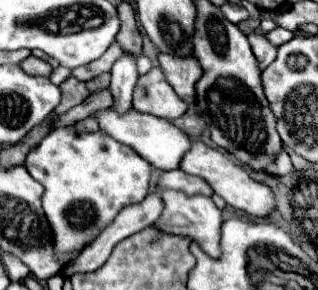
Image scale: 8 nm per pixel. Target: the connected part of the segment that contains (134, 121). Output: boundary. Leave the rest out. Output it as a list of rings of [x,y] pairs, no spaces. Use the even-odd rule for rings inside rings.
[[[109,108],[109,110],[95,112],[93,118],[97,120],[101,132],[113,136],[117,142],[123,142],[123,144],[131,146],[137,154],[141,154],[151,166],[155,166],[159,170],[179,168],[179,162],[181,162],[183,154],[189,150],[189,136],[185,132],[175,128],[169,120],[137,112],[135,108],[129,108],[123,114],[119,114],[115,108]]]

